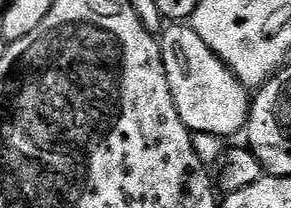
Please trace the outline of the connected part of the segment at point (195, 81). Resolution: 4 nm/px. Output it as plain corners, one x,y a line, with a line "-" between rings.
170,24
160,34
159,40
163,67
167,71
167,83
171,87
171,99
179,111
179,119
183,119
186,127
193,133
206,133
222,139
228,139
232,133
237,133
240,129
242,132
249,119
250,90
241,84
240,79
223,63
223,59
219,59
219,55
215,55
215,51
211,51
211,47
207,47
207,43
203,43
203,39
199,39
192,24

